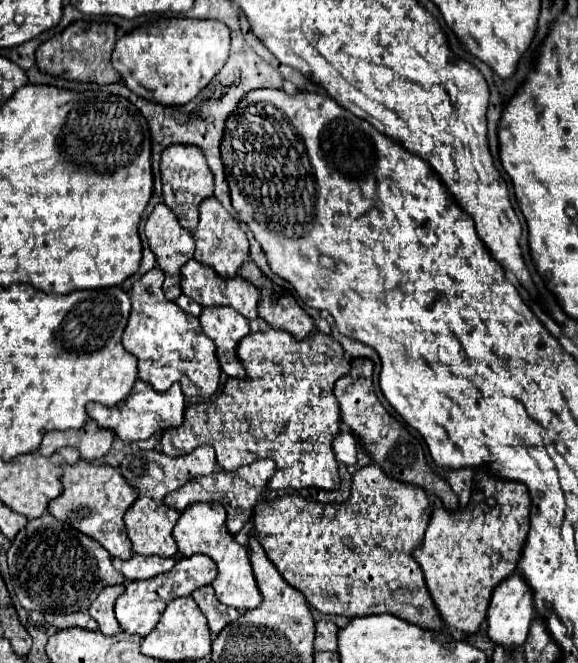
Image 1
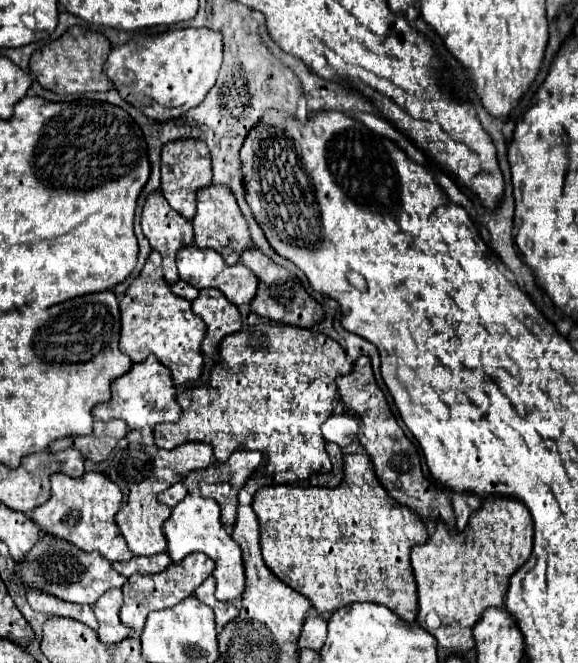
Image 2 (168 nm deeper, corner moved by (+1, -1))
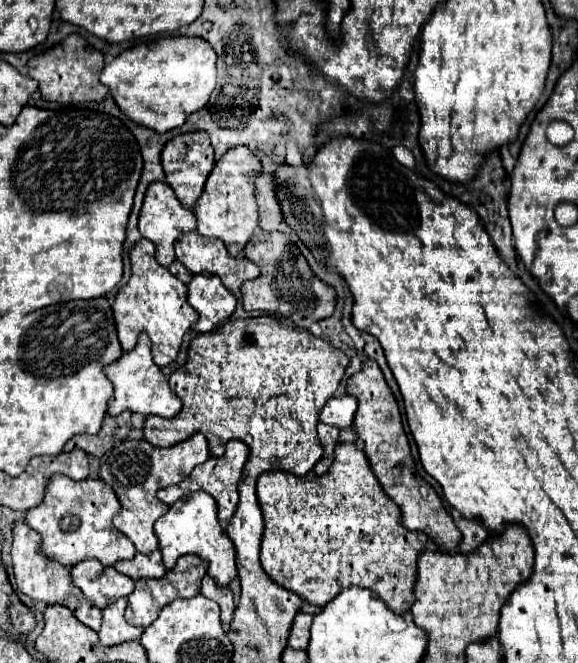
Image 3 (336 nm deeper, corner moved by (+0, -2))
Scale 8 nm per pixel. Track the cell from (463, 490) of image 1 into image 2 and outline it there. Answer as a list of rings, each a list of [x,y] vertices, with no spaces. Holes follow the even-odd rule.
[[[452,492],[452,508],[454,508],[454,516],[456,516],[456,528],[464,532],[468,518],[482,506],[482,500],[478,496],[472,494],[458,494]]]

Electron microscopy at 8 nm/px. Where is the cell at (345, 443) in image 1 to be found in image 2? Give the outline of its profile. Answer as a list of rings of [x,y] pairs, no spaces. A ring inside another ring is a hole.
[[[342,412],[342,414],[332,414],[322,424],[322,434],[324,434],[324,440],[344,448],[356,438],[358,428],[360,428],[360,420],[350,412]]]

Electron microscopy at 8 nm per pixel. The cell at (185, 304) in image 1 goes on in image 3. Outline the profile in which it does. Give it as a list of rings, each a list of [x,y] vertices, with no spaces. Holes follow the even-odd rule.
[[[173,261],[173,263],[171,263],[169,271],[171,271],[171,275],[175,275],[181,283],[189,283],[189,281],[193,279],[193,273],[191,273],[191,271],[187,271],[187,269],[185,269],[181,263],[177,263],[177,261]]]

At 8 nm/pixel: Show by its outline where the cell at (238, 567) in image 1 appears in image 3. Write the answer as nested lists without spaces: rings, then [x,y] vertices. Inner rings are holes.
[[[195,491],[175,501],[169,511],[155,523],[155,535],[159,539],[159,551],[167,569],[175,567],[181,555],[193,553],[209,561],[209,575],[217,581],[217,587],[229,587],[229,583],[237,577],[235,545],[219,525],[215,499],[211,499],[211,495],[205,491]]]

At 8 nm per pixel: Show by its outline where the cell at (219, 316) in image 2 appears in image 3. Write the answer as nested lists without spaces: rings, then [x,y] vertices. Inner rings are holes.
[[[211,273],[193,277],[187,285],[187,301],[199,313],[199,321],[191,327],[197,335],[217,331],[231,319],[237,307],[237,297],[223,287],[219,277]]]

